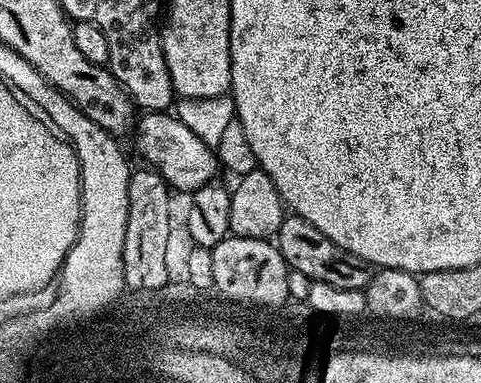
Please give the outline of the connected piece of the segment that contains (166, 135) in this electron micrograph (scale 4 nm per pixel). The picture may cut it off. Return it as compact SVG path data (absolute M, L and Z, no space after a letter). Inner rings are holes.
M147 112L143 114L142 117L141 121L139 118L134 133L134 136L136 135L138 151L149 162L147 164L157 170L173 190L178 189L180 191L177 192L180 193L186 193L182 191L195 193L204 186L209 186L215 180L213 178L217 171L220 171L220 164L217 154L213 151L211 146L201 141L198 135L192 133L192 131L173 114L167 112Z

